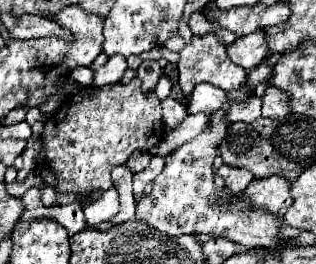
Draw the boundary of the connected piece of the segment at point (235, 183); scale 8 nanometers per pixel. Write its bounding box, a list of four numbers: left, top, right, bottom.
[216,164,254,194]

